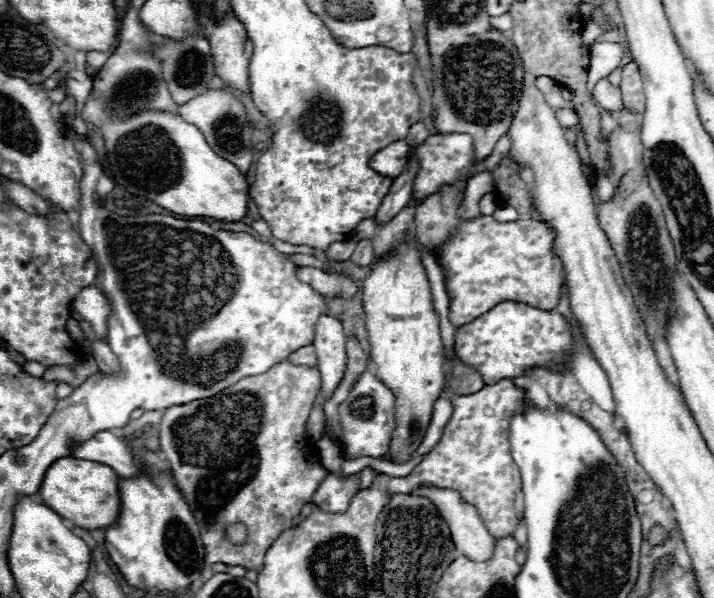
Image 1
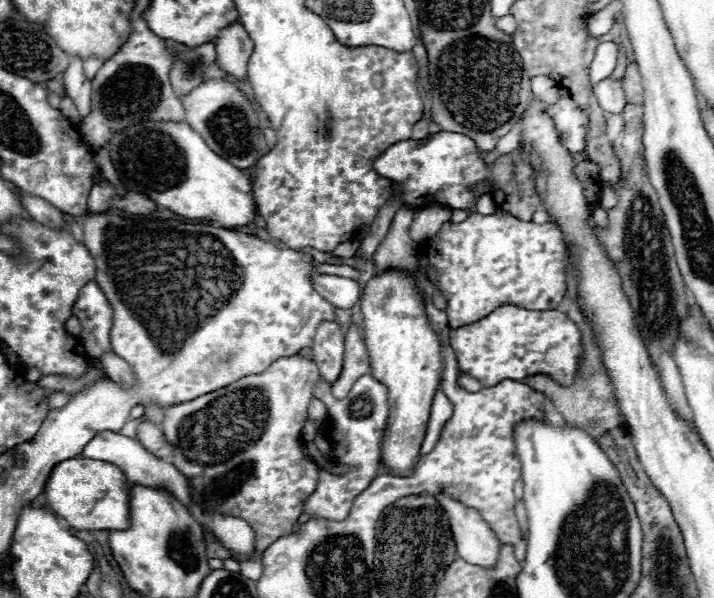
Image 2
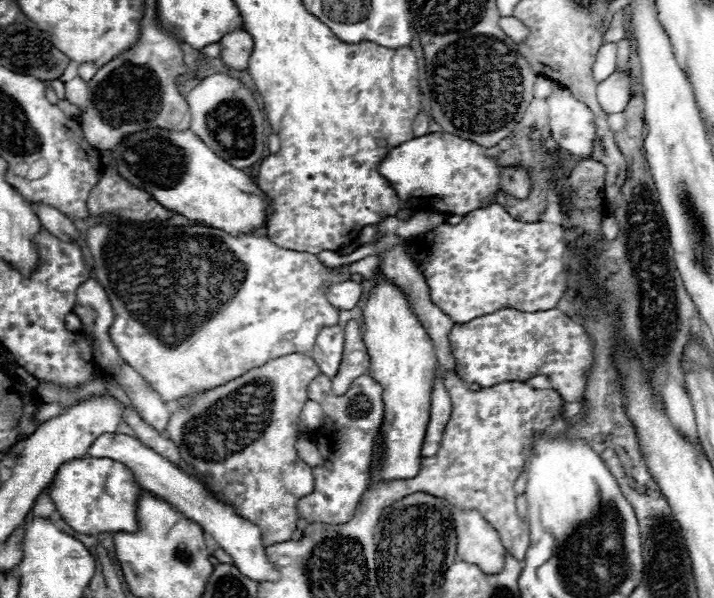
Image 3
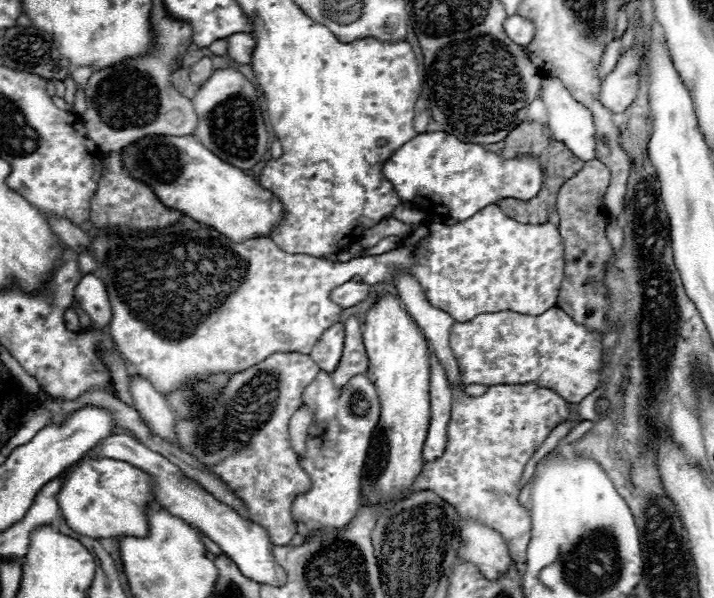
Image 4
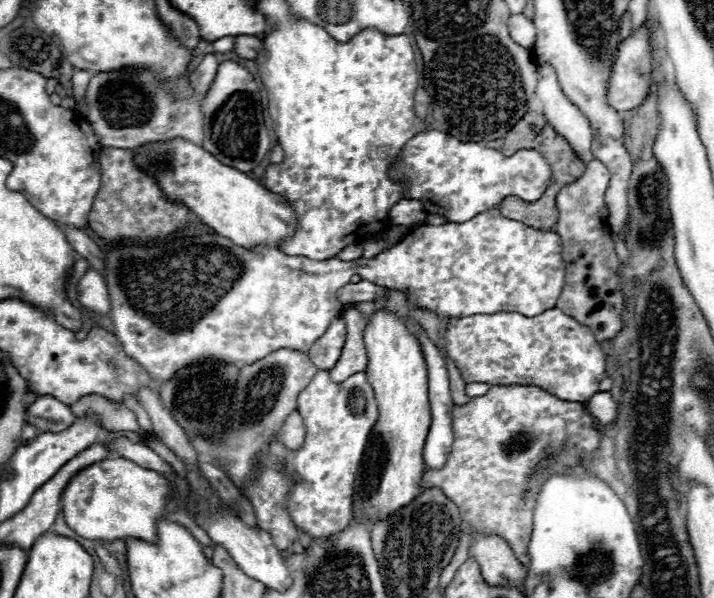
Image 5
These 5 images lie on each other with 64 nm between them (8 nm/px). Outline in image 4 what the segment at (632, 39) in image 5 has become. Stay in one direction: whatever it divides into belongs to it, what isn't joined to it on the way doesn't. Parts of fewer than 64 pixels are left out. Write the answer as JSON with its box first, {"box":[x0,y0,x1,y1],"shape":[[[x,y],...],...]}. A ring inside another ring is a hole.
{"box":[600,48,640,112],"shape":[[[632,48],[624,56],[620,56],[616,68],[602,80],[600,102],[610,112],[624,112],[634,102],[638,90],[638,64],[640,56],[636,48]]]}

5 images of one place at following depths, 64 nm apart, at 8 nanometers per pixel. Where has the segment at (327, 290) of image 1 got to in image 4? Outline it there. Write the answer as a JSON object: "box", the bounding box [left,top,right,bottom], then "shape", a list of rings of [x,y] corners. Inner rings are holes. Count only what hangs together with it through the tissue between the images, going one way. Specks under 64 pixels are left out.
{"box":[330,280,370,308],"shape":[[[350,280],[350,282],[334,288],[332,294],[330,294],[330,298],[334,300],[334,304],[338,304],[342,308],[352,308],[358,302],[366,300],[368,298],[368,292],[370,292],[370,286],[368,284],[364,284],[364,282],[352,282]]]}

